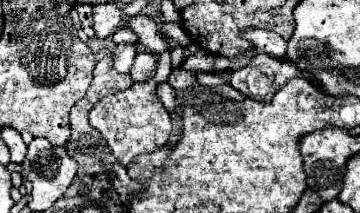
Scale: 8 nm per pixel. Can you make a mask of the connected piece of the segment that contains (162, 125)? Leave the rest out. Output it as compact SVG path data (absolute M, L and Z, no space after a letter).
M164 51L160 55L158 73L152 79L148 79L144 83L132 83L126 91L112 93L112 95L104 97L90 111L90 125L102 133L106 145L112 149L112 155L116 157L116 161L120 165L128 167L134 157L138 157L142 153L158 151L160 147L164 147L168 143L168 137L170 137L170 131L172 131L172 119L166 113L164 105L160 103L160 99L156 95L156 87L160 83L168 81L170 73L172 73L170 51Z

